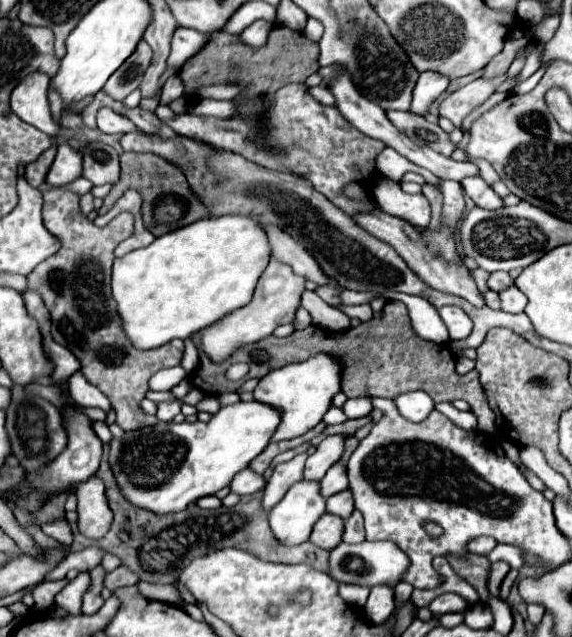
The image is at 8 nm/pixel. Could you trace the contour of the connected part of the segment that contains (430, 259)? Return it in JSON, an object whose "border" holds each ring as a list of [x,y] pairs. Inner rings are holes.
{"border":[[[441,180],[440,190],[444,198],[444,205],[442,205],[442,225],[438,229],[430,229],[430,227],[422,229],[422,227],[416,227],[416,225],[408,223],[402,217],[394,217],[394,215],[384,213],[380,207],[376,207],[372,211],[358,213],[358,215],[352,215],[352,219],[364,231],[368,231],[370,235],[382,239],[390,247],[394,247],[394,251],[406,261],[406,265],[416,275],[420,275],[420,279],[428,287],[432,287],[436,291],[442,291],[442,293],[458,295],[458,297],[470,301],[474,307],[486,307],[484,295],[478,291],[476,281],[474,281],[470,269],[464,265],[464,255],[458,251],[456,237],[454,237],[456,225],[462,219],[464,209],[466,209],[466,201],[464,201],[462,187],[460,187],[458,181]]]}

